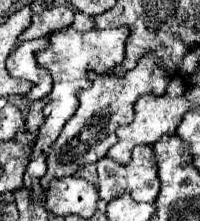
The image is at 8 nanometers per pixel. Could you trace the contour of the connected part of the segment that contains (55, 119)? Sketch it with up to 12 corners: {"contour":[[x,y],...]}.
{"contour":[[127,27],[59,29],[35,55],[53,77],[25,187],[75,113],[87,73],[123,63]]}

